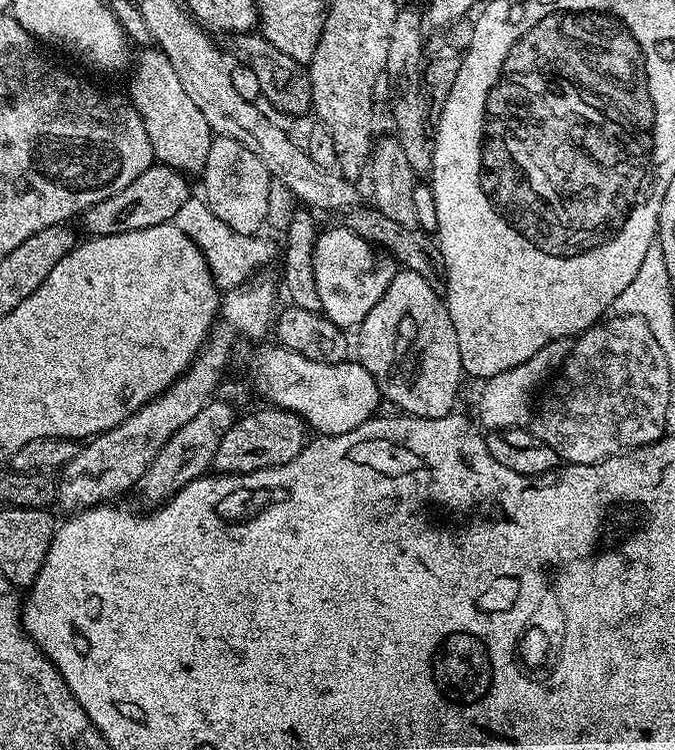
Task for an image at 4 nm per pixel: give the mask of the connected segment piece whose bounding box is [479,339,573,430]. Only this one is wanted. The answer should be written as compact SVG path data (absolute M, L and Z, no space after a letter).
M571 339L546 342L538 354L526 358L522 366L514 366L510 370L502 370L502 374L494 374L489 380L483 381L480 392L480 420L485 429L518 428L527 425L534 415L534 400L532 395L536 387L547 378L548 372L555 373L563 365L564 360L572 352Z

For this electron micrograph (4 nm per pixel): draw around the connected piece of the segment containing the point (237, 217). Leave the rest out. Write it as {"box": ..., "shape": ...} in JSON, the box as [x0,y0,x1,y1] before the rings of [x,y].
{"box":[202,136,274,234],"shape":[[[216,136],[210,146],[210,154],[206,154],[206,166],[202,173],[204,193],[202,199],[218,218],[231,230],[240,234],[259,233],[266,224],[266,205],[270,194],[270,186],[274,179],[262,166],[255,154],[250,154],[242,142],[234,142],[234,138]]]}

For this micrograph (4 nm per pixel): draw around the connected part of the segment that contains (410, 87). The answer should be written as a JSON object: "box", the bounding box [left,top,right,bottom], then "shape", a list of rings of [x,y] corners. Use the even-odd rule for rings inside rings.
{"box":[386,7,432,174],"shape":[[[401,7],[394,18],[394,27],[390,34],[390,50],[386,50],[386,80],[392,83],[392,120],[396,123],[394,135],[406,154],[406,162],[418,174],[432,171],[432,140],[430,124],[424,121],[426,104],[422,96],[420,82],[421,65],[424,62],[424,42],[426,39],[426,20],[412,8]]]}

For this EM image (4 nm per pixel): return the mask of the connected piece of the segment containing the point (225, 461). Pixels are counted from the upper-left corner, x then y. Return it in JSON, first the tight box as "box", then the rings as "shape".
{"box":[212,406,306,474],"shape":[[[260,406],[257,412],[241,415],[226,430],[222,442],[218,442],[218,454],[214,454],[212,468],[220,474],[239,474],[263,468],[273,468],[298,458],[306,443],[306,425],[297,412],[275,406]]]}

